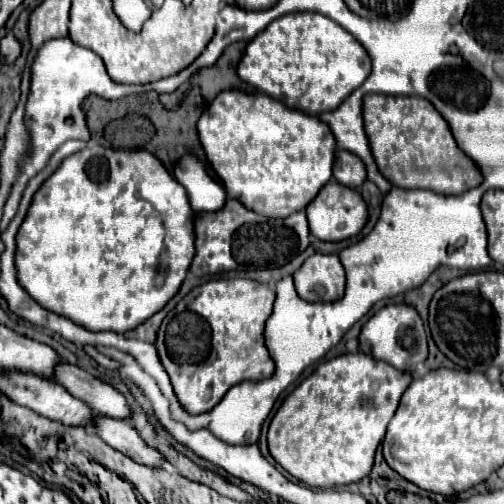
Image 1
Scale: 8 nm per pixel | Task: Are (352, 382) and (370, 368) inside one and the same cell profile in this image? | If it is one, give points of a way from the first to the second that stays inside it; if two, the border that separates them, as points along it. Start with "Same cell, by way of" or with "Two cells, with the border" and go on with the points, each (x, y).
Same cell, by way of (360, 374)

